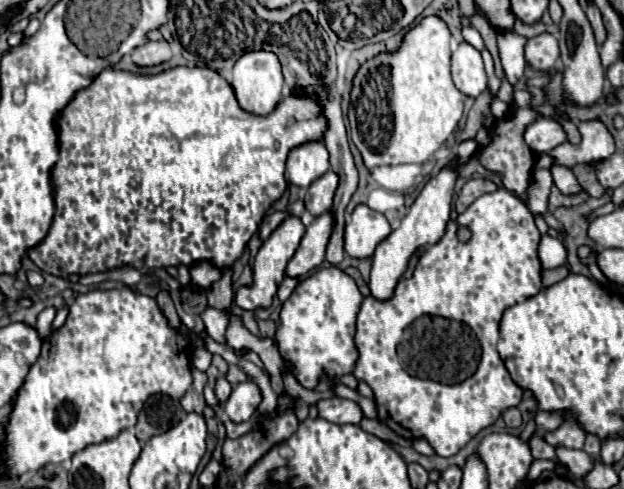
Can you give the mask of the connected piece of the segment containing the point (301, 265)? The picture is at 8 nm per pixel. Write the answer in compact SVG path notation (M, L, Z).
M326 212L318 218L314 218L314 222L306 228L306 234L304 234L296 254L288 262L286 276L302 278L302 276L310 274L314 268L318 268L324 260L324 252L326 252L330 234L332 234L332 214Z

